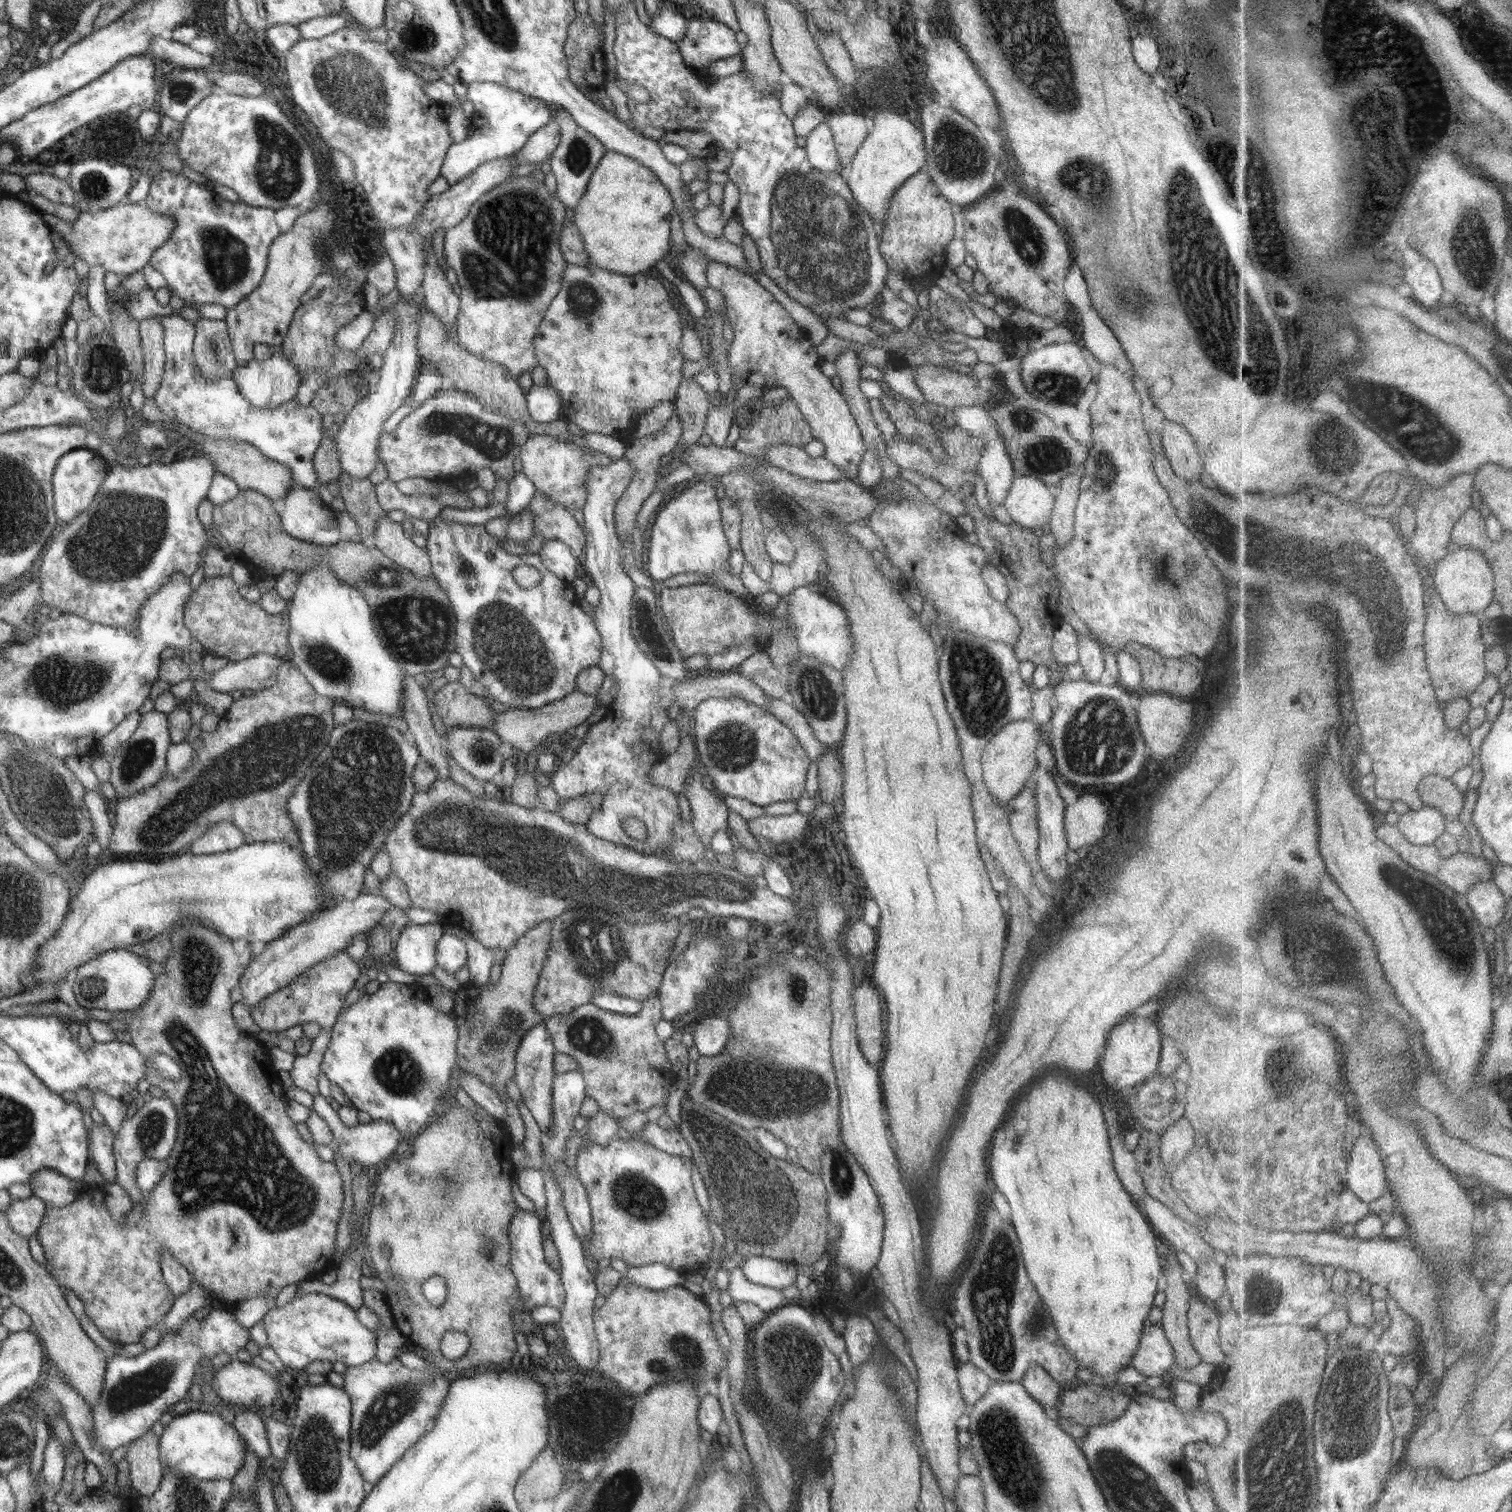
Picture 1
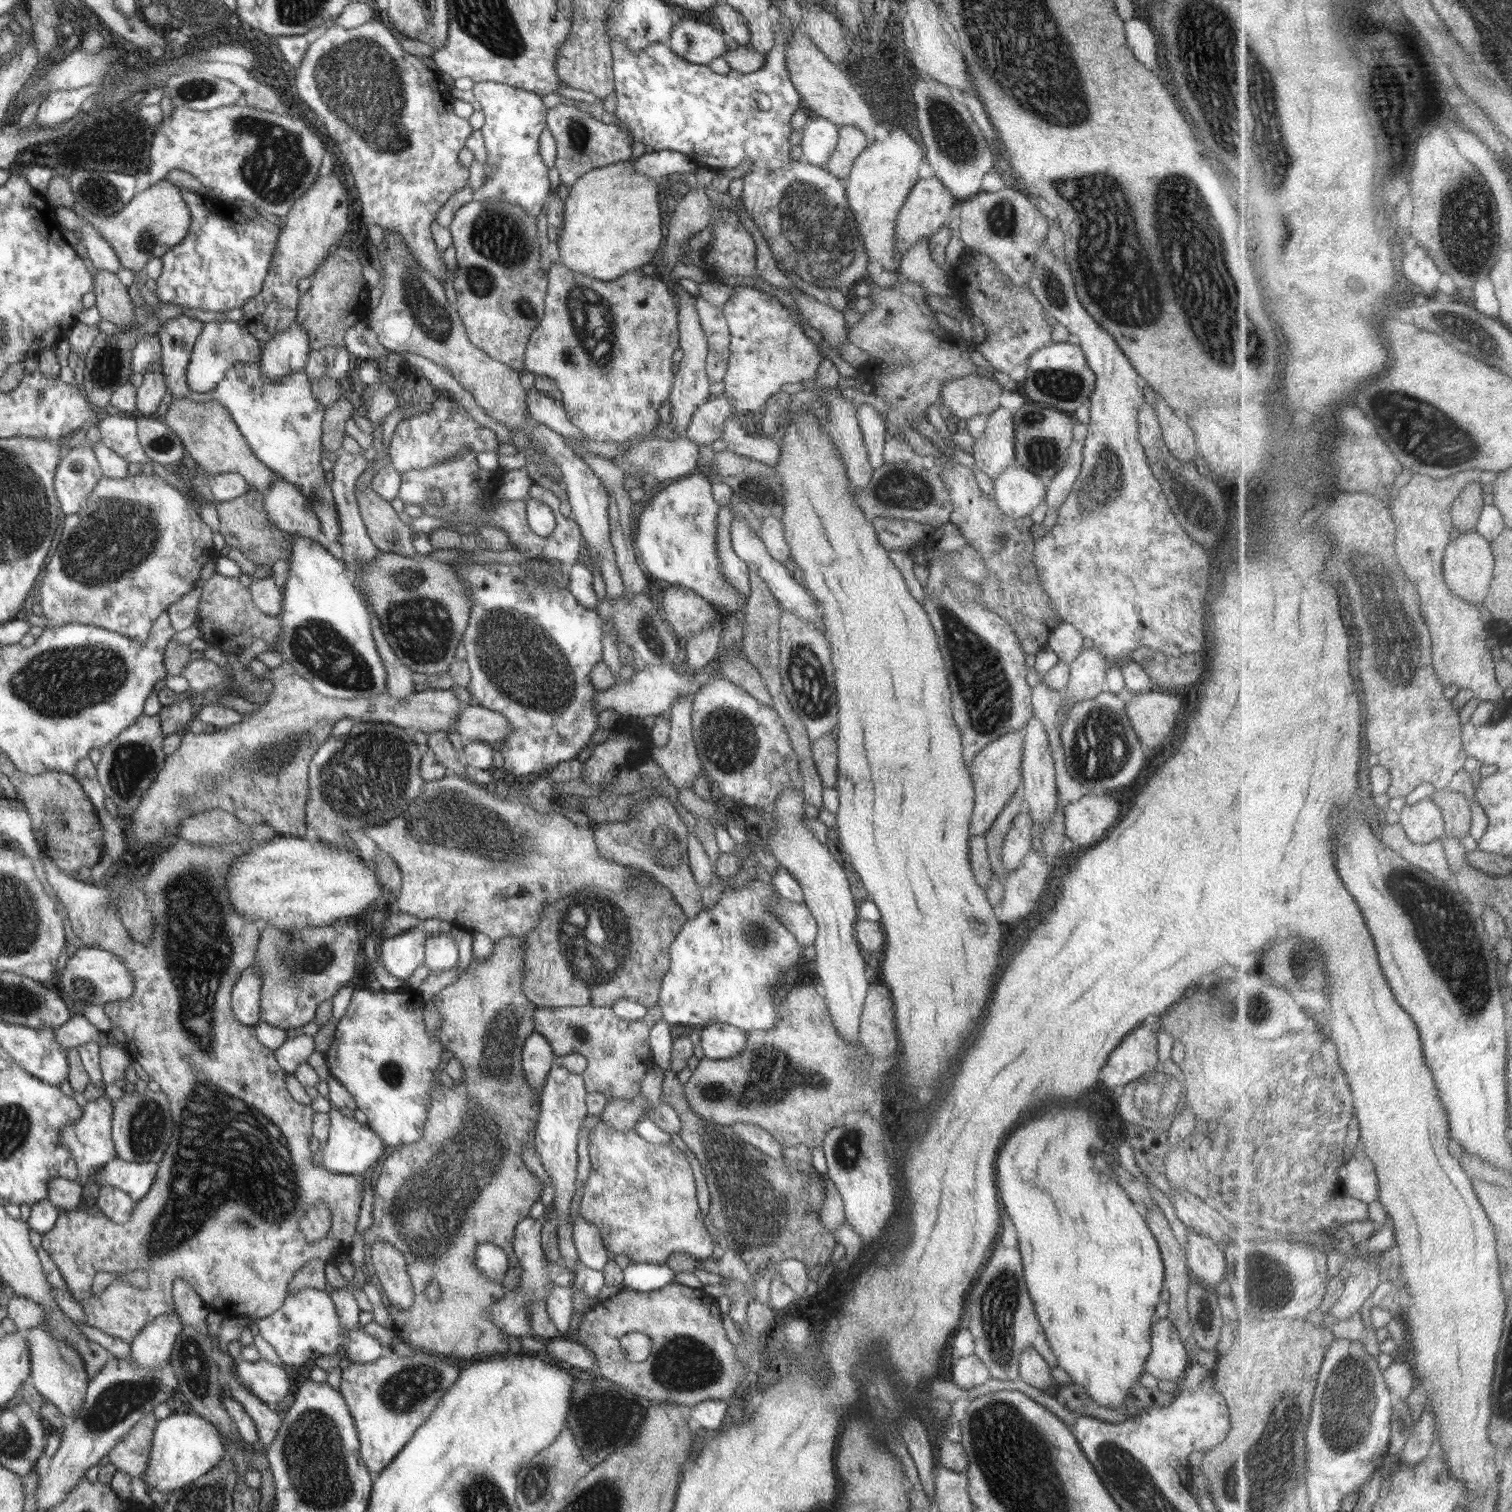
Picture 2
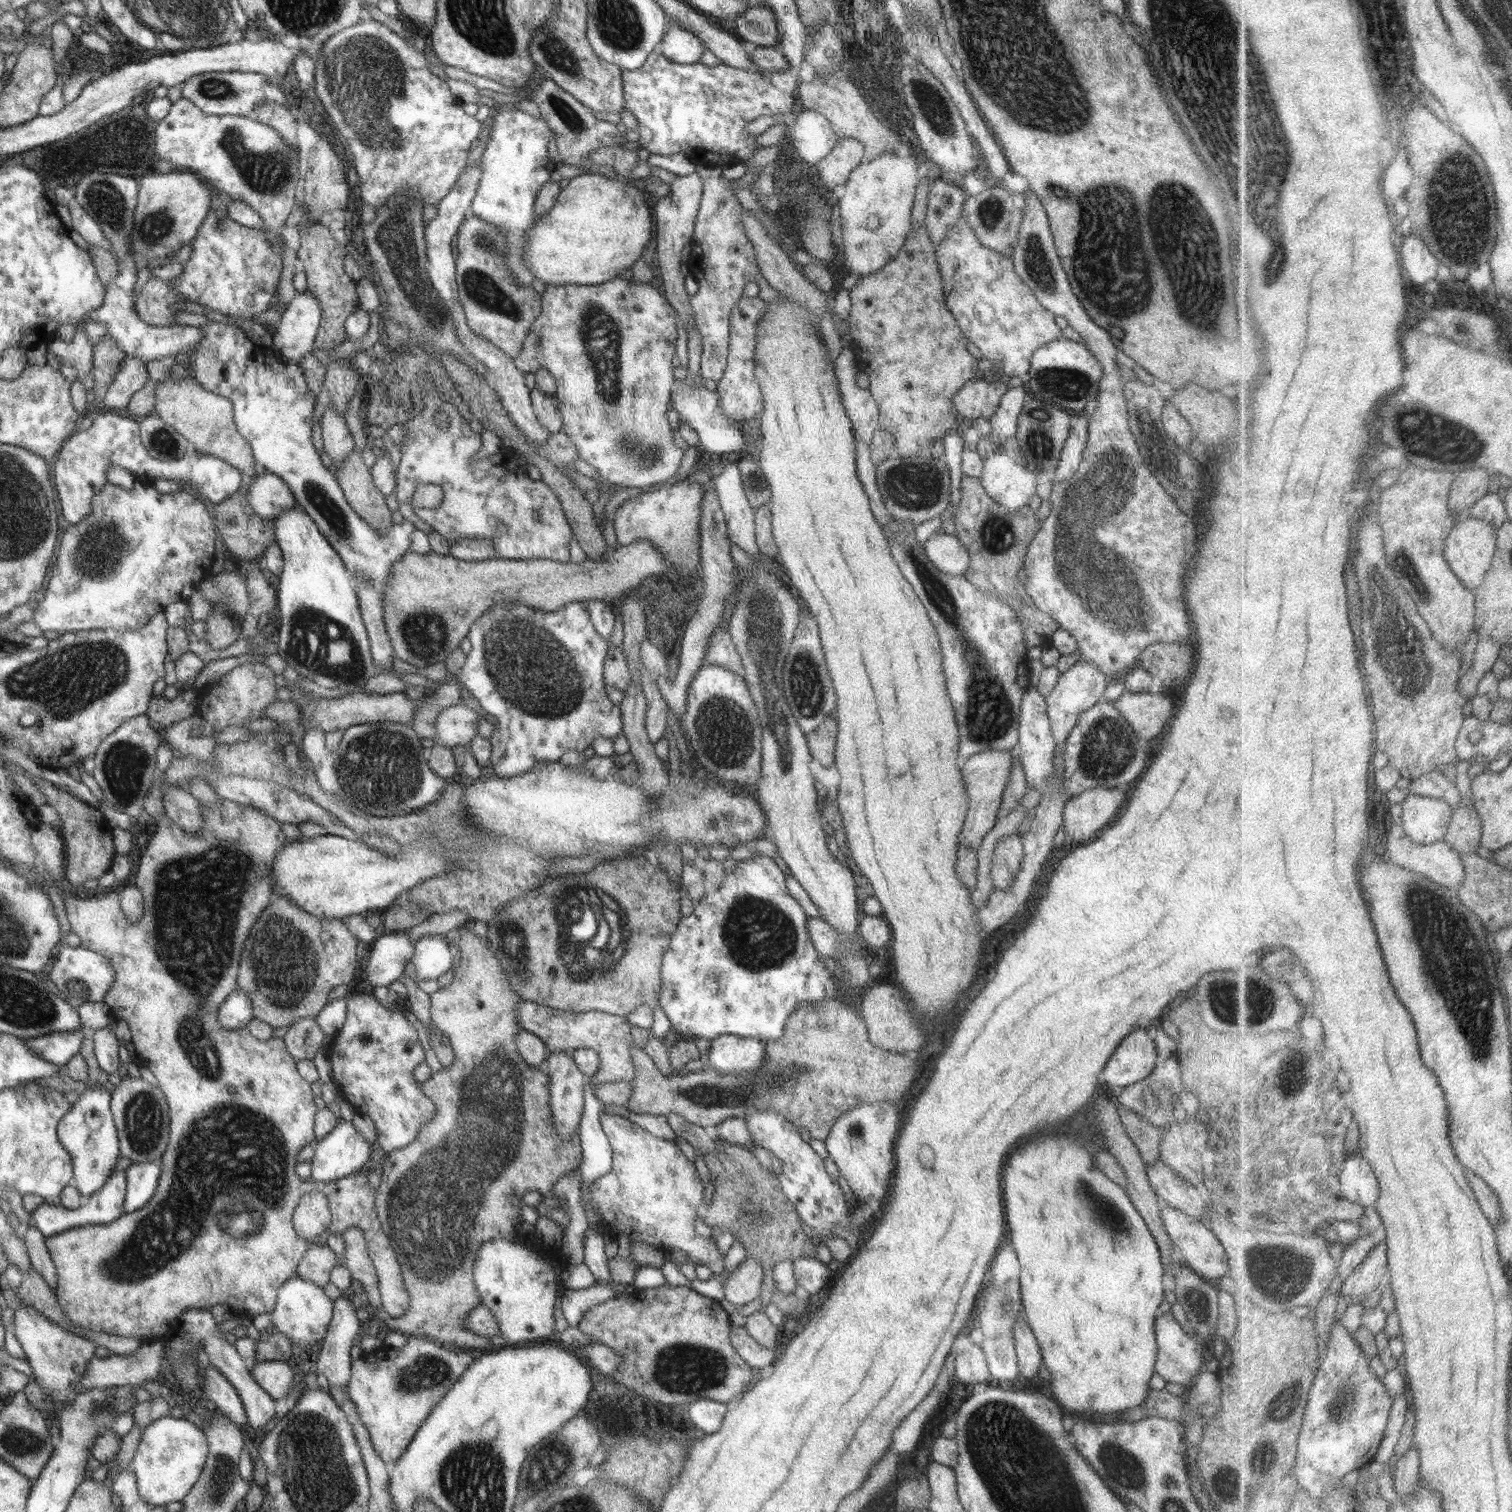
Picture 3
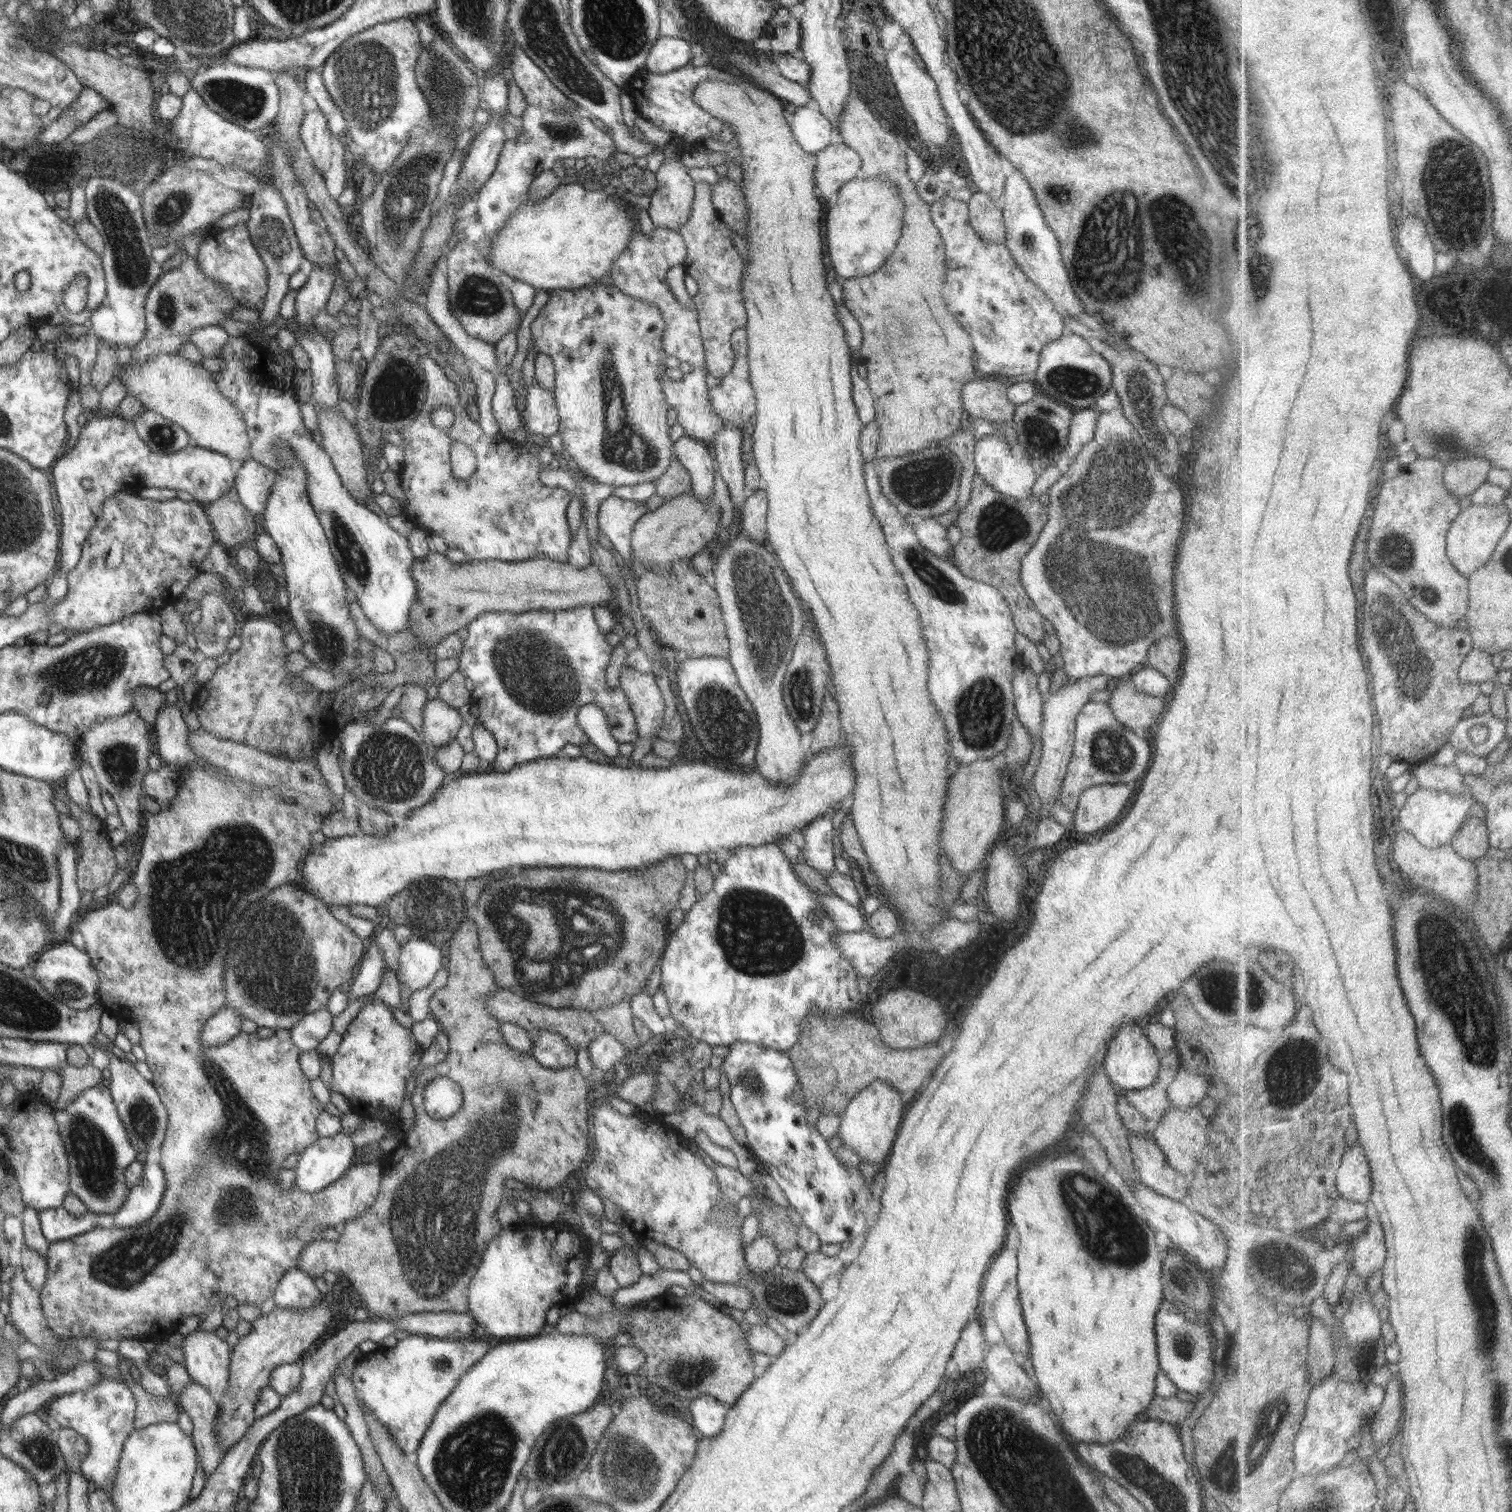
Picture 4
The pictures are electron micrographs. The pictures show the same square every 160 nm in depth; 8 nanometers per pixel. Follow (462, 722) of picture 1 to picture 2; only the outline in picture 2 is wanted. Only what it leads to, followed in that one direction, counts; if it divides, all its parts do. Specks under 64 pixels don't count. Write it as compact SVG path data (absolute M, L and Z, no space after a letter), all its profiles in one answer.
M286 660L268 670L264 678L273 683L272 693L265 703L255 704L252 713L242 714L240 722L213 731L206 729L200 733L189 730L184 732L180 747L174 753L170 753L156 781L141 798L141 804L124 821L125 830L130 828L133 832L133 851L156 846L160 840L176 834L178 828L181 828L181 821L191 814L214 809L230 813L237 808L250 808L258 812L265 824L271 826L273 831L282 837L304 838L309 829L305 822L306 804L310 798L308 764L318 748L324 744L324 740L332 736L332 727L338 720L351 718L354 721L390 723L411 733L420 730L428 735L439 730L453 731L462 709L466 706L450 689L429 688L422 692L415 691L403 700L397 700L387 692L368 698L328 698L319 692L309 679L302 678Z

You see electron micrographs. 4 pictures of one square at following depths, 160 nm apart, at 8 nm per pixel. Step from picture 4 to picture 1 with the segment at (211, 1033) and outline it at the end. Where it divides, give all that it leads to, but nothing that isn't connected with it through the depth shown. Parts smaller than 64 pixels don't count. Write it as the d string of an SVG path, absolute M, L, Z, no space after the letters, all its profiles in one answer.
M363 891L355 900L341 898L332 908L318 910L311 920L294 925L276 941L257 946L239 982L242 995L239 1005L244 1004L248 1011L255 1010L264 998L294 982L308 968L347 948L356 934L371 931L391 907L391 902L382 895Z

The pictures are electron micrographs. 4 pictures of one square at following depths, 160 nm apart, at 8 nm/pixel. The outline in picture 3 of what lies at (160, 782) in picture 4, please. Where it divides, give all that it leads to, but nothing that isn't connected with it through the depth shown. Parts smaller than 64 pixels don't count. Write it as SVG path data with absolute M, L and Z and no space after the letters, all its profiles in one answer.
M165 786L165 814L184 831L195 834L205 824L201 804L188 791L177 786Z

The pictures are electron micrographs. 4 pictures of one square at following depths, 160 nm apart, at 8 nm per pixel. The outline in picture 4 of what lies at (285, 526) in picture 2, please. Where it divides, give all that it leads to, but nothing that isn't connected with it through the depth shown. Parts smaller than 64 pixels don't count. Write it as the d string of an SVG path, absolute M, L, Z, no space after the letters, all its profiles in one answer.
M252 457L236 465L236 471L236 484L232 489L236 490L241 504L261 519L268 509L269 494L273 491L278 472Z

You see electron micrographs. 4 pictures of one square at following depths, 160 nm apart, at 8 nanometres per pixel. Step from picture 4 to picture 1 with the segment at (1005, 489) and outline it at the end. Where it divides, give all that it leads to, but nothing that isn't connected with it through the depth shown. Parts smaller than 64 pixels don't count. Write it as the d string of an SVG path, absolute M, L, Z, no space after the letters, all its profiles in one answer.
M1017 474L1002 506L1015 524L1026 529L1042 529L1050 521L1054 496L1045 482Z

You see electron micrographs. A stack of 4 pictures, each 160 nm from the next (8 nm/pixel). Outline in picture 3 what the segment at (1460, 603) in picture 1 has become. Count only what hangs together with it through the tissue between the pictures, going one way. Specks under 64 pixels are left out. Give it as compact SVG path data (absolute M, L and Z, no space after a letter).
M1469 514L1457 524L1450 536L1450 546L1446 550L1446 556L1450 558L1450 566L1454 566L1454 572L1470 590L1478 590L1486 582L1488 570L1492 570L1492 564L1496 558L1498 532L1499 530L1496 530L1493 523L1486 523L1486 520L1473 518Z

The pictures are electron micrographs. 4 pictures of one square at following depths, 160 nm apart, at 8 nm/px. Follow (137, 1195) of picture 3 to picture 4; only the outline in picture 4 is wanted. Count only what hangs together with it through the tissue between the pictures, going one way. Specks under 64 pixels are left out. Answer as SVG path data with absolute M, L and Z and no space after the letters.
M145 1163L140 1180L128 1190L125 1204L112 1215L114 1226L130 1228L148 1220L159 1209L166 1183L159 1164Z

